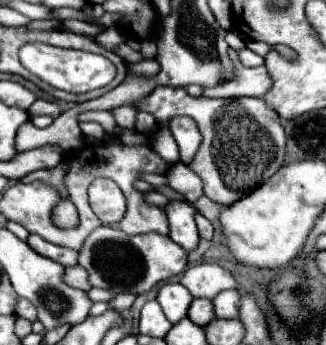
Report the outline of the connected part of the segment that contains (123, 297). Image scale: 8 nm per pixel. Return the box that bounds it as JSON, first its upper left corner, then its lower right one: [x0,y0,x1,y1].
[108,292,137,310]

